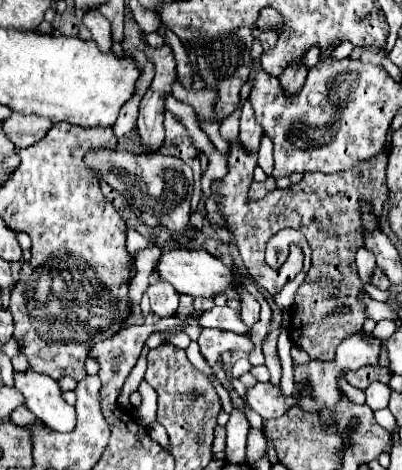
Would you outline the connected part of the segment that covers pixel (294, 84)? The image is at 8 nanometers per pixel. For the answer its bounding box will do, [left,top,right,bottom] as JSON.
[278,61,306,95]

